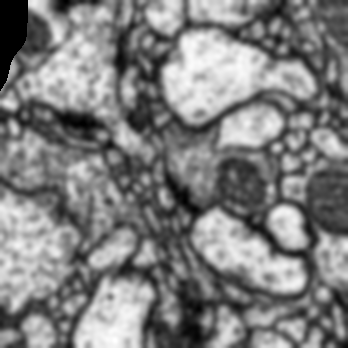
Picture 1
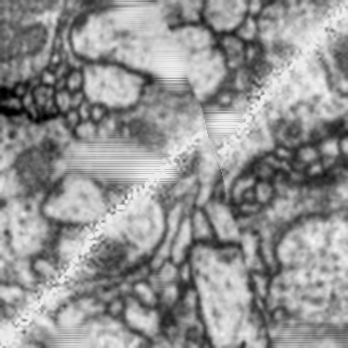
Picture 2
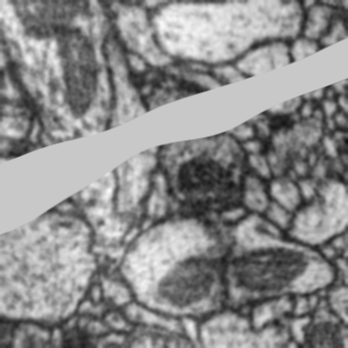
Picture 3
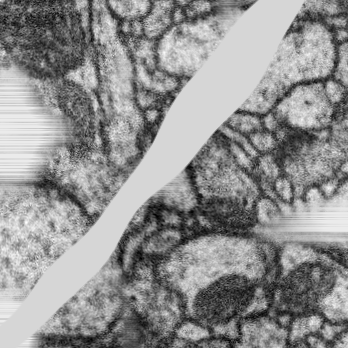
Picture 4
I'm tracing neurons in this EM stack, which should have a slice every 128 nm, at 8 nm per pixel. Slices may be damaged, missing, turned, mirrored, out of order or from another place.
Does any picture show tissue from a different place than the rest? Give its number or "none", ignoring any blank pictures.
none

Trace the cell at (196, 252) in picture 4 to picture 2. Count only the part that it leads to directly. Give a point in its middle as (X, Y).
(240, 343)

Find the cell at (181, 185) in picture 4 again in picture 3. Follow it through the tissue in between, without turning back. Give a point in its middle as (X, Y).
(156, 204)

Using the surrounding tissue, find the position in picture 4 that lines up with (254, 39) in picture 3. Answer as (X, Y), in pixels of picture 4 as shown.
(279, 87)

